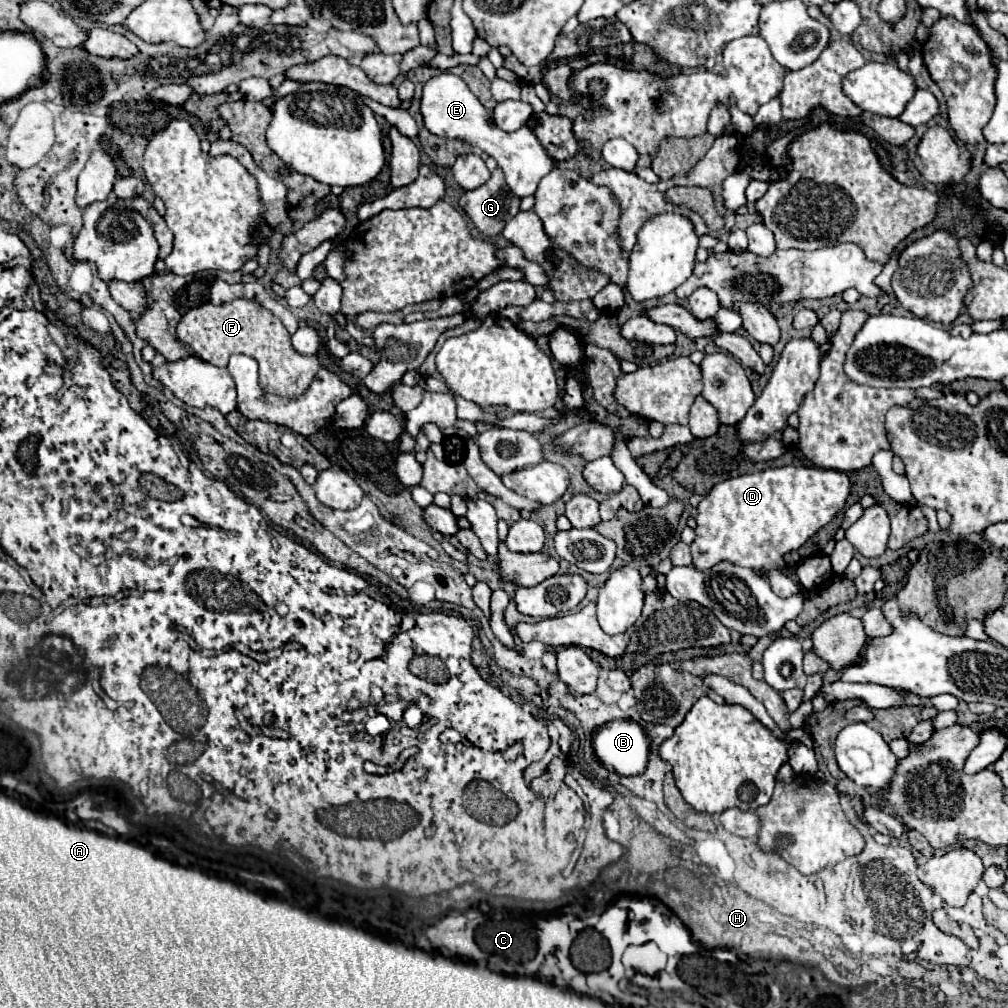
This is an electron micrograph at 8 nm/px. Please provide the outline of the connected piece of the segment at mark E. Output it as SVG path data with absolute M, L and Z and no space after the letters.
M441 73L423 85L421 115L423 115L425 127L433 135L467 141L469 145L475 145L475 147L483 149L489 157L493 157L505 173L507 187L519 199L533 195L541 177L545 177L553 169L551 157L539 145L539 141L537 141L535 133L531 133L529 125L525 125L513 133L503 133L497 125L493 125L491 113L469 91L465 81L453 73Z

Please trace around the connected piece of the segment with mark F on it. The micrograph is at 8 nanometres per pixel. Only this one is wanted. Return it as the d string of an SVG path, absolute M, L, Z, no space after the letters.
M235 299L225 305L205 303L201 307L189 309L183 313L177 325L177 337L189 345L193 353L217 367L227 367L227 361L233 353L253 357L259 363L259 387L265 393L285 399L299 397L321 367L317 357L303 357L301 353L295 353L295 349L291 349L291 335L283 323L271 311L253 301Z

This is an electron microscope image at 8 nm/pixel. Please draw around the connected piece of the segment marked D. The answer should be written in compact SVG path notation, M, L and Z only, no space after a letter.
M777 467L721 481L697 505L695 541L689 545L693 567L709 569L721 561L763 573L775 595L787 599L803 593L789 575L783 555L799 549L811 533L827 525L849 495L849 477L843 471L821 467Z

